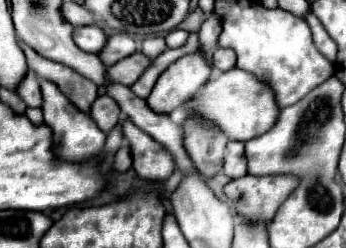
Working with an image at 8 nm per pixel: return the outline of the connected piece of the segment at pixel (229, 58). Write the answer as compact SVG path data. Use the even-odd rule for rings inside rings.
M216 48L212 54L212 64L218 70L230 70L236 64L236 54L230 48Z

